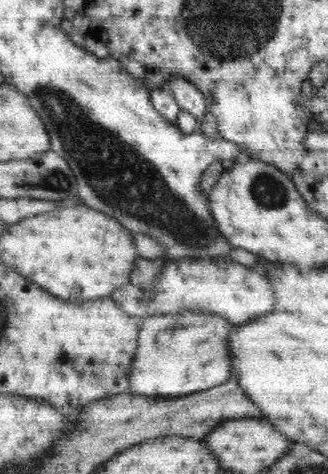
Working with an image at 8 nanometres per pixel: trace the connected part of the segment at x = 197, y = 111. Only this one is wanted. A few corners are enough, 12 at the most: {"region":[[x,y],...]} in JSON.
{"region":[[181,75],[166,82],[179,108],[196,117],[209,111],[203,93]]}

